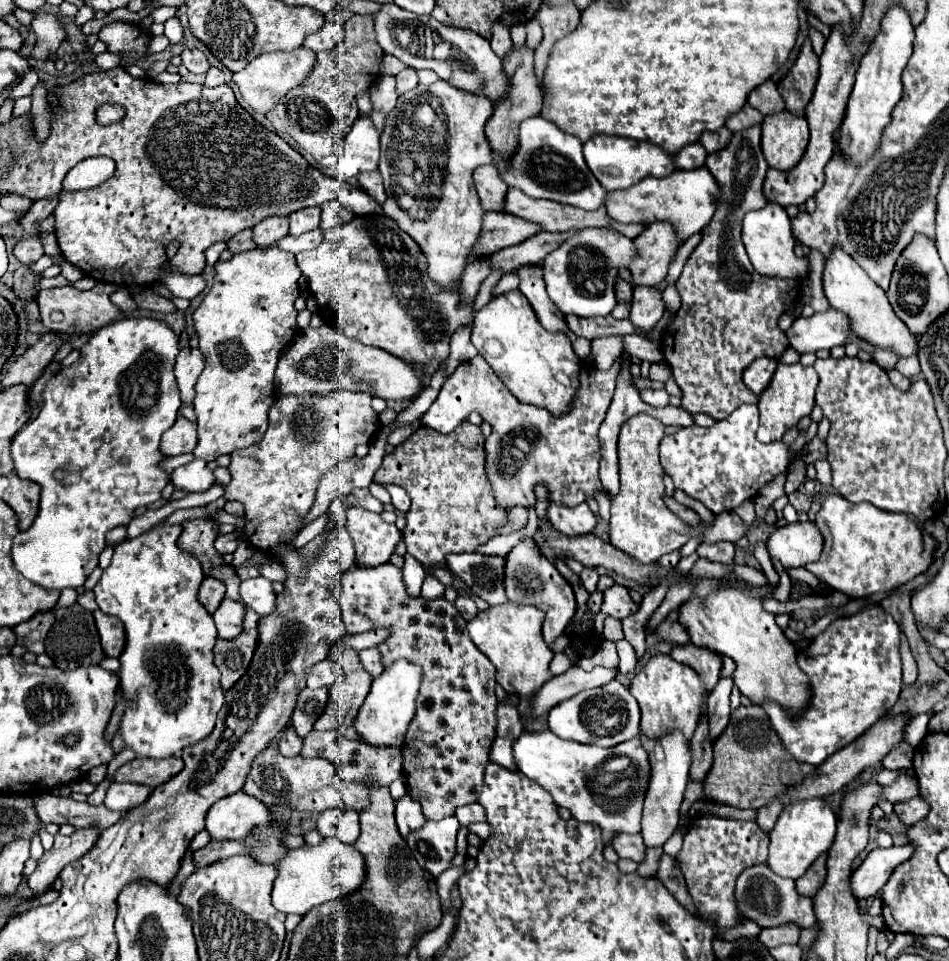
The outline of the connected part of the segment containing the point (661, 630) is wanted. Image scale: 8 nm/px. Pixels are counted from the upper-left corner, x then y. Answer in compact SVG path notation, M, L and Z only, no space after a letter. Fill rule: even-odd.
M677 608L669 612L669 616L659 624L657 634L663 640L669 640L673 644L689 644L689 632L685 632L685 628L681 628L681 624L677 624Z

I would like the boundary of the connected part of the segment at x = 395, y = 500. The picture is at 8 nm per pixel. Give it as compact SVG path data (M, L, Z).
M385 486L387 490L389 490L389 494L391 494L391 504L397 508L397 510L401 510L401 512L407 512L409 510L409 496L407 496L407 492L403 490L403 488L399 488L399 486Z

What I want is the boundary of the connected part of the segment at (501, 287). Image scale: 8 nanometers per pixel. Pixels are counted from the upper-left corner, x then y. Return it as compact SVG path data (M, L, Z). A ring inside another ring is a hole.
M503 274L503 278L499 280L499 284L497 284L495 290L493 290L493 296L499 296L499 294L509 292L509 290L515 290L517 284L519 284L517 274Z

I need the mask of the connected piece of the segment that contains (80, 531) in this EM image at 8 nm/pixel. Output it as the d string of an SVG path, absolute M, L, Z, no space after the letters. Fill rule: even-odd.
M121 318L105 328L101 328L99 332L95 332L89 342L81 348L81 356L77 362L73 362L71 366L59 370L53 378L47 380L45 390L43 390L43 406L39 410L39 416L27 424L23 430L17 432L17 436L11 442L11 456L15 460L15 472L19 474L19 478L27 478L33 480L41 486L41 510L39 516L35 518L33 526L25 532L19 532L13 540L13 560L17 570L29 578L31 582L43 586L43 588L53 588L53 590L63 590L63 588L79 588L83 586L83 582L87 580L87 576L97 568L99 564L99 554L105 550L105 534L111 528L117 526L127 526L133 518L135 508L139 506L149 506L151 502L161 498L161 490L169 484L169 474L159 466L161 460L165 460L165 454L159 448L161 436L165 430L169 430L173 426L173 422L177 420L179 408L181 408L181 398L179 398L179 388L175 382L175 374L173 374L173 366L175 366L175 358L179 352L179 340L173 334L173 330L159 320L153 318Z

